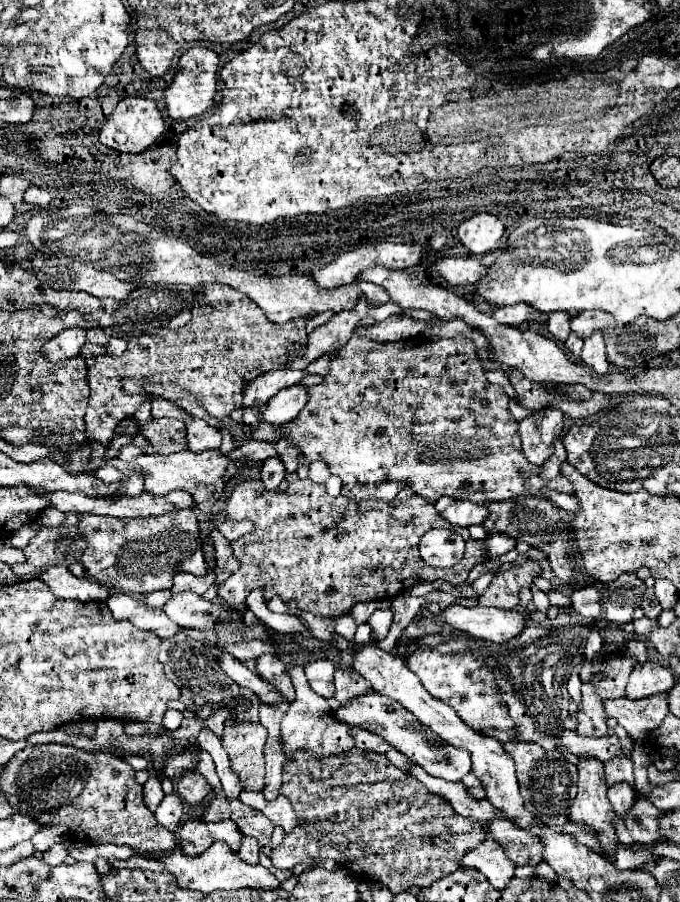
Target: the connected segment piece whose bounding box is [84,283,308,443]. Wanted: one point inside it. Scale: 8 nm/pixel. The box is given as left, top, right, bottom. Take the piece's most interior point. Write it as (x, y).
(228, 342)

